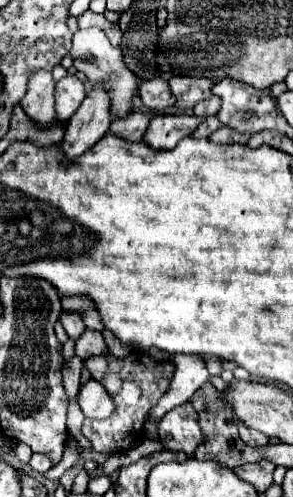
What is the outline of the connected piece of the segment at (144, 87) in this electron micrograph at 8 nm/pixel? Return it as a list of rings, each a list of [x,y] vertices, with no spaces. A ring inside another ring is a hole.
[[[161,77],[143,81],[139,85],[139,97],[141,97],[143,105],[147,105],[153,111],[163,111],[163,109],[175,105],[175,95],[171,93],[167,81]]]

